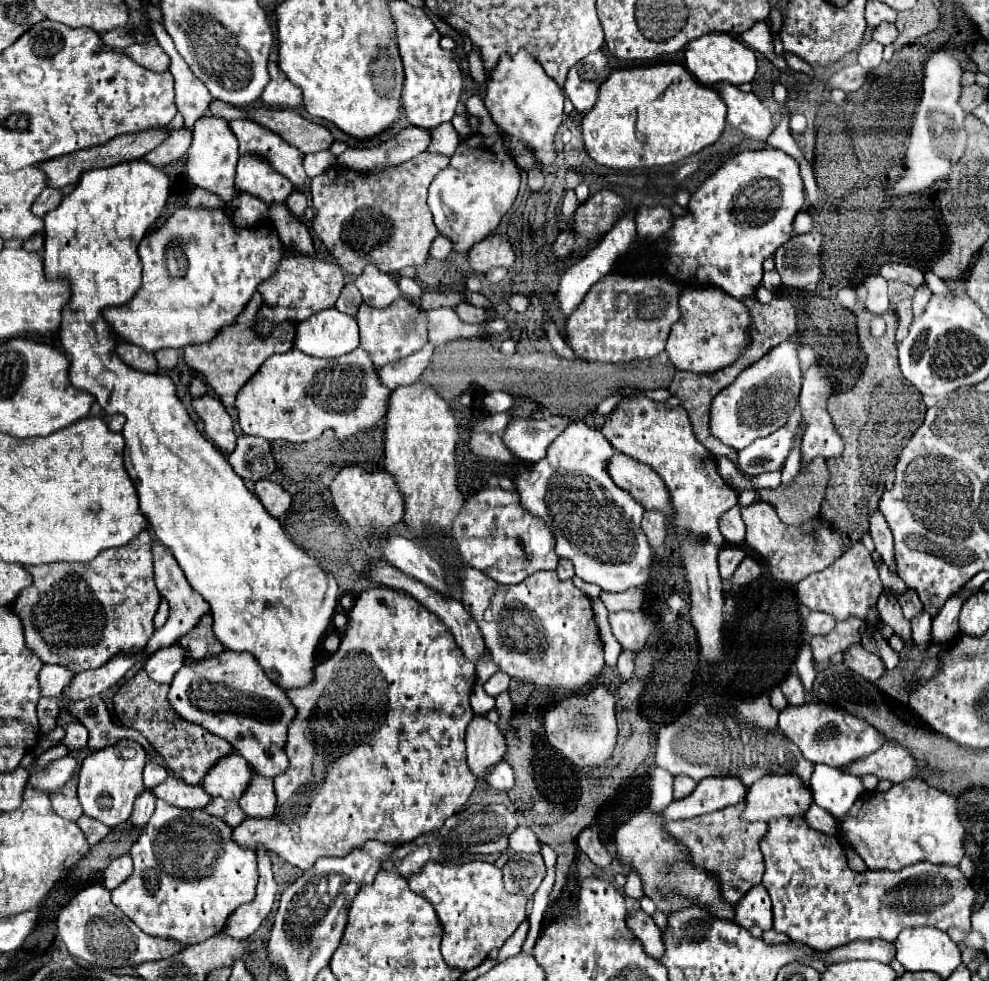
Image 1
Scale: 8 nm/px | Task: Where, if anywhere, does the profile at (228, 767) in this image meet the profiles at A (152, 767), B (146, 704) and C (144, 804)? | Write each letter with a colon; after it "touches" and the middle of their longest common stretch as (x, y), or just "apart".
A: apart
B: touches (213, 765)
C: apart

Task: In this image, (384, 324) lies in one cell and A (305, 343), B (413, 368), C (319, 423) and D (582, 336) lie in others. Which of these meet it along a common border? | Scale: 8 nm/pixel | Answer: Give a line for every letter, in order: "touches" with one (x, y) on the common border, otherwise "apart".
A: touches (358, 331)
B: touches (403, 357)
C: touches (369, 356)
D: apart

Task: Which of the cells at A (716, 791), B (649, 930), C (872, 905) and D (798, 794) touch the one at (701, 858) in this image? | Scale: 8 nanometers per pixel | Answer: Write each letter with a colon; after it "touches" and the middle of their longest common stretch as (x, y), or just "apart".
A: touches (703, 813)
B: apart
C: touches (762, 853)
D: touches (749, 820)

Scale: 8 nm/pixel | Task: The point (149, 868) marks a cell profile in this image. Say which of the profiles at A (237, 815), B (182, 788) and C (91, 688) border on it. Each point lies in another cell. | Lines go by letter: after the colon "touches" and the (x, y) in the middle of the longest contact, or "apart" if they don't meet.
A: touches (218, 817)
B: touches (179, 807)
C: apart

